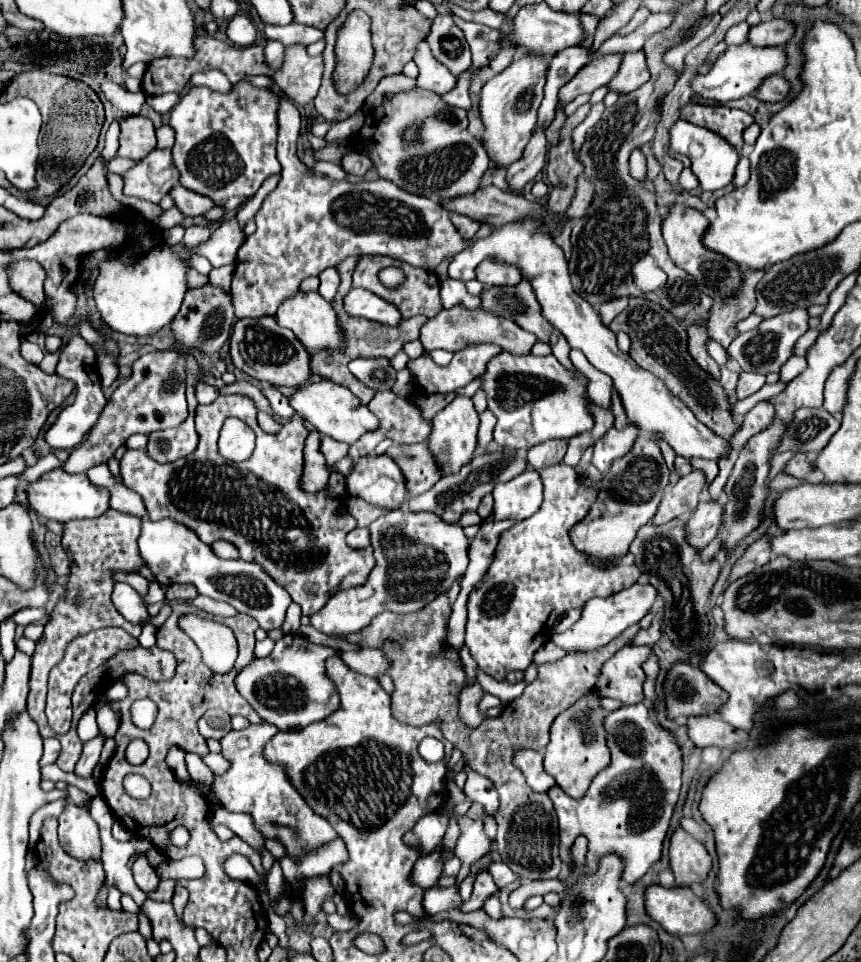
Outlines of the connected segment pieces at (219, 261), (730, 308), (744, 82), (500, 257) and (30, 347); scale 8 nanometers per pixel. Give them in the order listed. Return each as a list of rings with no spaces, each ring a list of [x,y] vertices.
[[[224,216],[212,236],[198,244],[198,246],[184,246],[188,256],[204,256],[210,260],[214,268],[234,264],[236,262],[236,250],[244,242],[244,232],[240,230],[236,216]]]
[[[740,268],[740,272],[744,272],[744,284],[740,286],[740,292],[736,292],[732,300],[726,300],[726,304],[714,304],[710,308],[708,332],[712,340],[720,342],[724,348],[728,348],[730,342],[740,334],[736,324],[752,312],[756,300],[754,288],[764,276],[764,272],[754,272],[748,268]]]
[[[740,44],[740,46],[728,46],[724,54],[716,58],[712,68],[706,74],[696,74],[690,80],[690,88],[696,96],[724,104],[730,100],[738,100],[746,94],[752,94],[766,76],[776,74],[784,68],[786,54],[780,48],[756,48],[754,44]]]
[[[524,220],[524,224],[504,224],[504,228],[494,228],[492,236],[486,236],[484,240],[474,240],[468,248],[464,248],[464,252],[458,252],[448,268],[448,274],[450,278],[462,282],[474,280],[476,266],[488,258],[520,268],[522,276],[532,284],[532,290],[542,306],[542,316],[566,336],[572,348],[582,350],[594,368],[602,370],[612,378],[614,390],[622,398],[630,424],[658,436],[660,440],[670,444],[678,456],[686,460],[704,458],[720,462],[720,458],[730,452],[730,444],[724,438],[716,436],[708,426],[698,422],[696,416],[676,396],[668,392],[660,378],[652,376],[650,372],[640,368],[628,354],[622,354],[618,350],[614,332],[602,326],[598,312],[588,302],[584,304],[584,298],[574,292],[564,252],[554,242],[554,236],[544,236],[544,224],[536,228],[532,220]]]
[[[22,342],[22,356],[32,362],[32,364],[40,364],[42,358],[44,358],[44,352],[36,346],[36,344],[30,344],[30,342]]]

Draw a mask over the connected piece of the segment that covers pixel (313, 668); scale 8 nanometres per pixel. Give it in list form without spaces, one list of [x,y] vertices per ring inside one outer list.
[[[286,634],[276,642],[270,656],[250,662],[236,676],[236,690],[264,722],[270,722],[280,730],[304,728],[312,722],[328,718],[340,706],[336,684],[332,684],[324,672],[326,658],[334,654],[336,650],[312,644],[300,634]]]

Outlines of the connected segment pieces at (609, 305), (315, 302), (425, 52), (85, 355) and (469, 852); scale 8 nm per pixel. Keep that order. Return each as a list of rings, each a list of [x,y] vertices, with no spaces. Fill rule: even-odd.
[[[616,298],[616,300],[612,300],[612,302],[604,302],[602,306],[600,306],[600,316],[604,314],[604,324],[608,326],[624,308],[626,308],[626,304],[628,304],[628,300],[626,298]]]
[[[298,290],[296,296],[290,296],[288,300],[284,300],[284,304],[280,304],[274,318],[276,318],[276,322],[280,326],[290,328],[296,334],[296,338],[308,350],[340,348],[342,346],[342,332],[340,332],[338,322],[336,322],[336,312],[332,308],[332,304],[326,302],[318,292],[302,292],[302,290]]]
[[[420,42],[414,62],[420,70],[416,82],[420,88],[436,92],[436,94],[446,94],[452,88],[456,88],[458,78],[452,76],[452,72],[448,72],[448,68],[444,68],[444,64],[440,64],[438,60],[434,60],[434,56],[430,54],[430,48],[426,42]]]
[[[70,336],[68,342],[60,348],[60,360],[58,360],[58,366],[56,366],[56,374],[72,380],[76,384],[78,394],[76,394],[74,404],[64,408],[62,414],[58,416],[58,420],[46,432],[46,442],[52,448],[64,448],[64,450],[76,448],[84,440],[88,430],[96,424],[102,408],[106,406],[106,398],[104,398],[104,392],[102,392],[102,384],[100,384],[96,360],[94,359],[95,352],[93,348],[86,340],[82,340],[80,336]],[[93,363],[95,363],[95,366]]]
[[[460,816],[458,826],[460,826],[460,836],[458,836],[454,854],[462,860],[462,868],[458,872],[455,884],[459,887],[462,880],[466,878],[466,874],[470,872],[470,864],[476,862],[488,850],[490,838],[482,830],[482,820],[472,820],[468,816]]]

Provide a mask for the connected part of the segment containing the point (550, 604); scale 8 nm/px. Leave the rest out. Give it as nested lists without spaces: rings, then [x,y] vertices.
[[[562,462],[556,466],[540,468],[538,474],[544,484],[544,502],[540,510],[528,520],[502,532],[488,572],[468,596],[468,624],[464,644],[468,646],[470,656],[476,660],[480,670],[492,674],[492,678],[496,678],[498,682],[504,682],[508,672],[526,670],[532,664],[536,650],[548,640],[548,634],[552,634],[556,620],[564,612],[568,612],[570,608],[582,608],[594,596],[606,598],[622,588],[632,586],[640,578],[640,570],[634,566],[632,554],[626,554],[620,564],[606,570],[588,564],[586,558],[572,546],[568,530],[582,520],[582,514],[588,512],[590,504],[596,500],[596,490],[582,486],[574,468]]]

